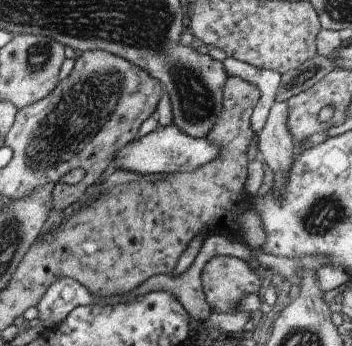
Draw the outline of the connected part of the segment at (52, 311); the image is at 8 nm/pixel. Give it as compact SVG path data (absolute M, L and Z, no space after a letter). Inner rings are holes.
M58 279L53 282L41 296L35 306L38 310L38 320L42 328L52 328L62 322L66 315L76 306L97 303L100 296L92 296L78 281Z

